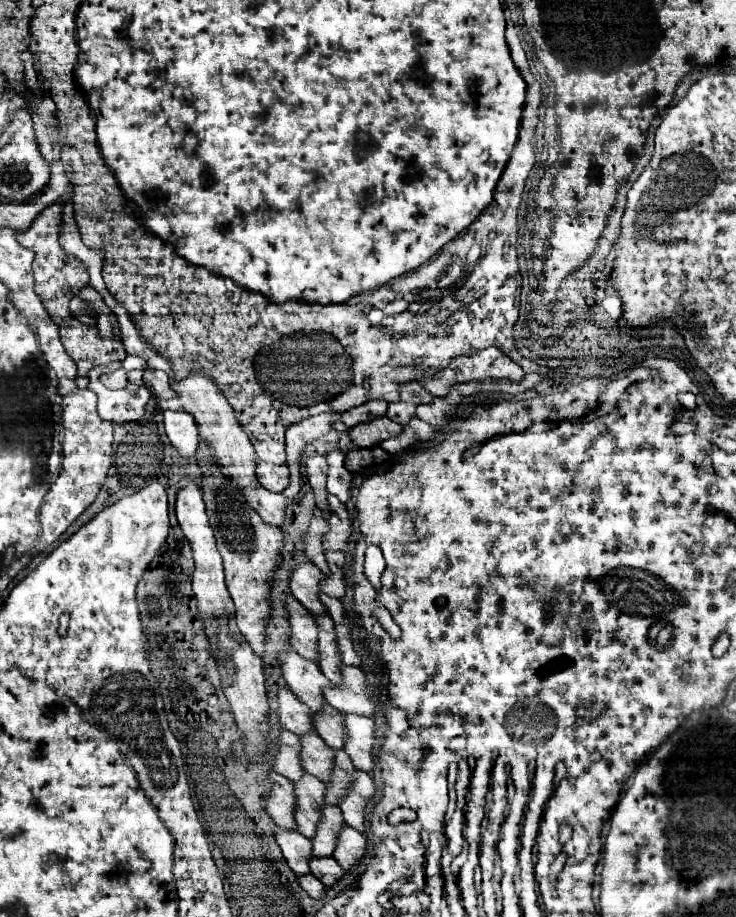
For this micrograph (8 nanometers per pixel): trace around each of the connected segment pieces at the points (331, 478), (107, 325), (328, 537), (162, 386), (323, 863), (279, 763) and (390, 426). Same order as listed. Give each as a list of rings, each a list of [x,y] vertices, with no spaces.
[[[333,450],[327,454],[329,474],[327,474],[327,490],[335,494],[343,504],[349,500],[349,492],[353,486],[353,476],[345,468],[345,452]]]
[[[107,310],[105,316],[97,318],[97,328],[99,328],[99,334],[103,338],[111,338],[113,336],[113,320],[117,320],[117,318],[115,318],[115,314],[111,310]]]
[[[329,496],[329,506],[331,506],[331,520],[329,520],[329,532],[323,536],[323,548],[345,552],[351,536],[349,512],[335,496]]]
[[[155,372],[155,376],[143,376],[145,386],[155,394],[155,398],[171,398],[171,378],[165,372]]]
[[[313,858],[309,866],[311,866],[311,874],[319,878],[327,888],[331,888],[337,880],[345,876],[345,870],[333,858]]]
[[[285,730],[279,738],[279,750],[275,752],[273,770],[289,778],[291,782],[301,780],[301,772],[305,772],[301,768],[301,740],[289,730]]]
[[[381,416],[377,420],[359,424],[357,428],[349,430],[349,438],[355,442],[357,448],[373,448],[379,446],[381,440],[389,440],[389,436],[401,434],[401,428],[401,424],[395,424],[387,416]]]

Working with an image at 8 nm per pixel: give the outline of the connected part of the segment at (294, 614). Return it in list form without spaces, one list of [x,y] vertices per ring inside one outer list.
[[[297,598],[287,600],[287,610],[293,630],[291,648],[299,656],[317,662],[317,622],[313,620],[313,614]]]

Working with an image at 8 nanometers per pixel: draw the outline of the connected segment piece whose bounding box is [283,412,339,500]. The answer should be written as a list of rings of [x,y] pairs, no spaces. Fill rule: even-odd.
[[[329,412],[329,414],[319,414],[319,416],[305,418],[303,422],[287,428],[287,464],[289,464],[289,472],[291,472],[291,482],[285,488],[283,496],[287,496],[289,500],[295,498],[301,490],[299,462],[301,462],[301,454],[303,454],[305,446],[315,442],[323,434],[327,434],[337,420],[339,420],[339,414]]]

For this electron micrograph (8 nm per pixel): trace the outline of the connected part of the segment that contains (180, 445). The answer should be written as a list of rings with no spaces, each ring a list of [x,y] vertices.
[[[167,410],[165,432],[181,456],[190,458],[194,455],[199,444],[199,433],[191,414]]]

